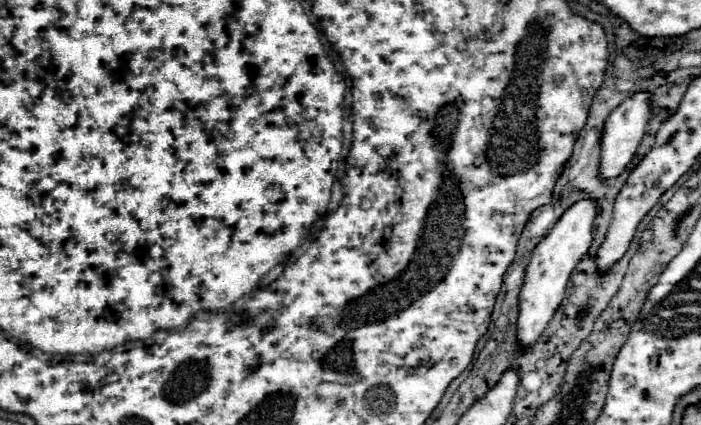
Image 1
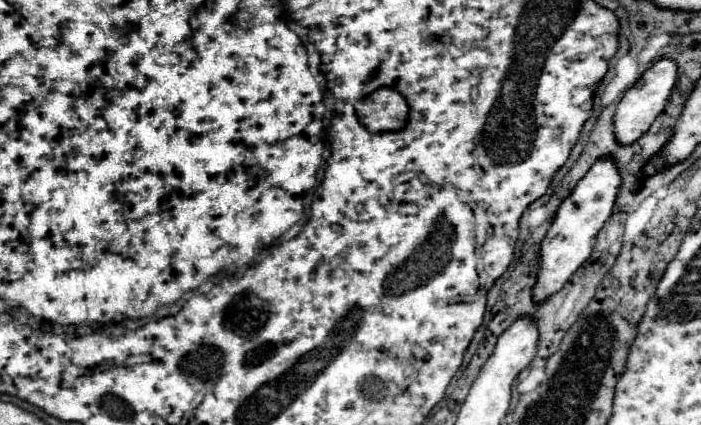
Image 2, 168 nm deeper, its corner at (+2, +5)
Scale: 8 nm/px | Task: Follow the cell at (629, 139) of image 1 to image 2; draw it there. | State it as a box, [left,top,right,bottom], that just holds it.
[614,60,678,146]

